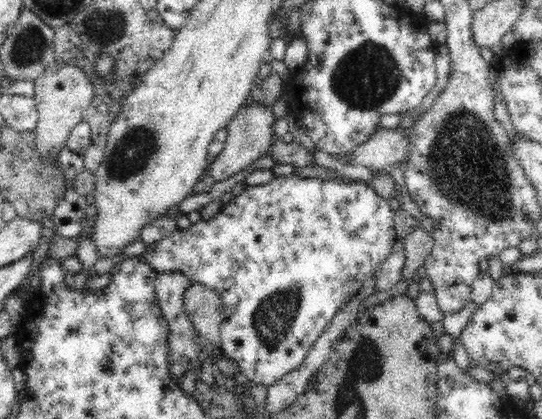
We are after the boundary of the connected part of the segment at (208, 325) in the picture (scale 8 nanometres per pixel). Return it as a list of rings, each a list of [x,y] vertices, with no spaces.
[[[192,283],[184,293],[183,313],[190,316],[200,338],[218,347],[221,342],[220,325],[224,319],[218,292],[202,284]]]

